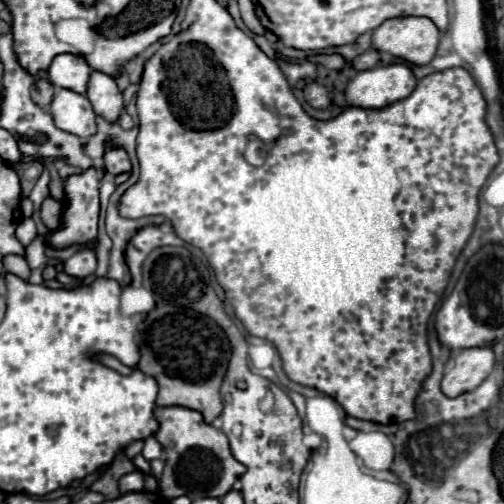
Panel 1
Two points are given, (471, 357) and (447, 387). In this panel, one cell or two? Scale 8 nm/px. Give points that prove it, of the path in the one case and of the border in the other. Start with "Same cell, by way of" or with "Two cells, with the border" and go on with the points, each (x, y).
Same cell, by way of (458, 372), (447, 380)

